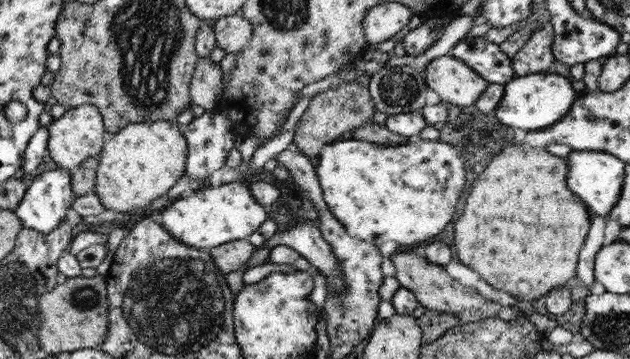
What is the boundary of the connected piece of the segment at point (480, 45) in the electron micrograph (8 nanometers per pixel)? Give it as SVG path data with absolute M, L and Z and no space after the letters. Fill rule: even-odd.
M463 37L450 50L450 55L457 60L463 61L470 66L475 72L480 73L489 83L499 83L504 85L506 82L513 80L516 74L512 69L512 59L500 51L499 45L490 42L484 37Z

